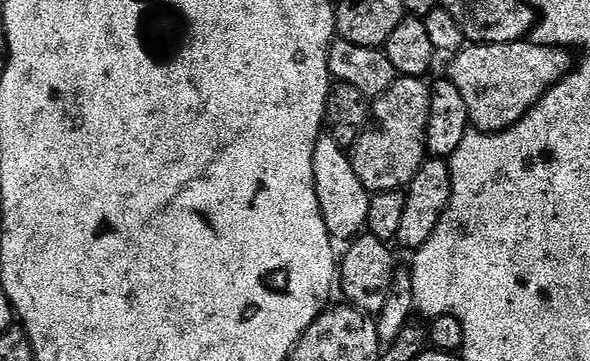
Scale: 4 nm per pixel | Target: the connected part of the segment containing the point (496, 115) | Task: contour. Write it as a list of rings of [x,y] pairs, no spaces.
[[[533,40],[506,42],[505,44],[493,44],[492,46],[486,44],[467,44],[450,59],[452,60],[451,67],[448,68],[446,77],[453,84],[457,84],[457,92],[461,92],[461,97],[465,99],[465,108],[469,108],[471,126],[474,127],[474,129],[482,130],[485,134],[497,134],[499,131],[507,130],[513,124],[517,124],[522,120],[526,116],[528,110],[532,110],[532,108],[539,103],[539,98],[547,94],[549,88],[553,88],[566,76],[566,74],[571,73],[573,69],[573,57],[571,58],[571,54],[572,51],[570,49],[557,46],[539,46]]]

